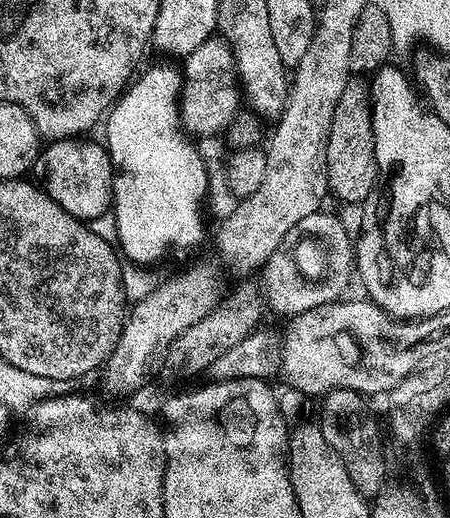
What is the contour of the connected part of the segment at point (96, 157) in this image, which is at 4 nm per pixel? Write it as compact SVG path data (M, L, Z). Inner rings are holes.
M72 137L70 139L57 139L48 142L39 152L37 172L43 180L41 186L46 191L48 197L57 201L65 213L69 213L74 219L90 221L103 214L110 212L113 207L113 188L115 186L115 176L117 174L111 165L111 158L106 146L102 142L94 143L91 137Z

